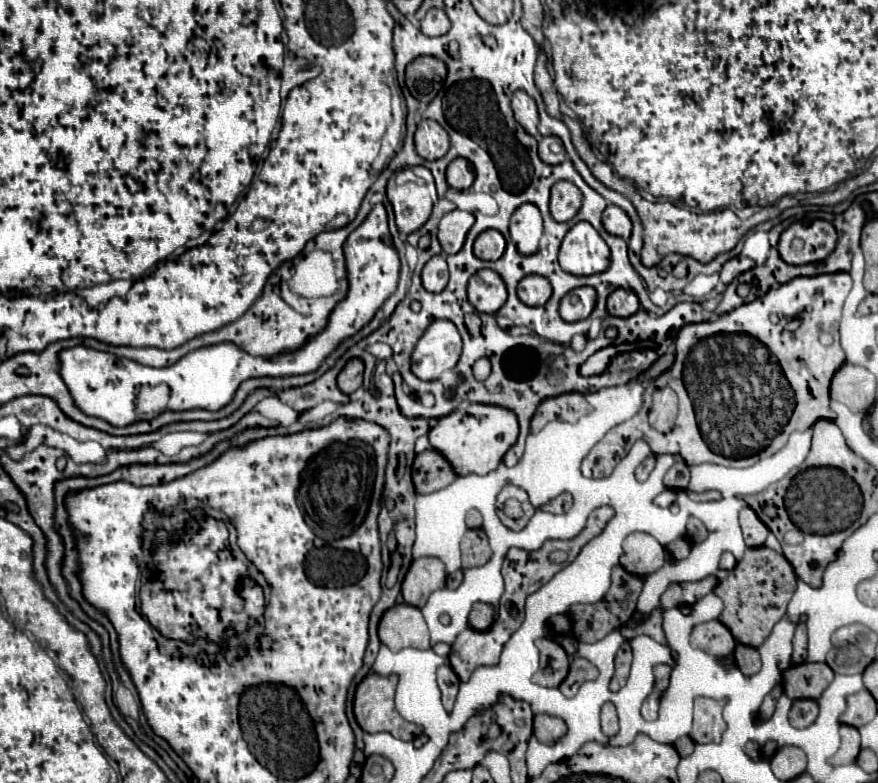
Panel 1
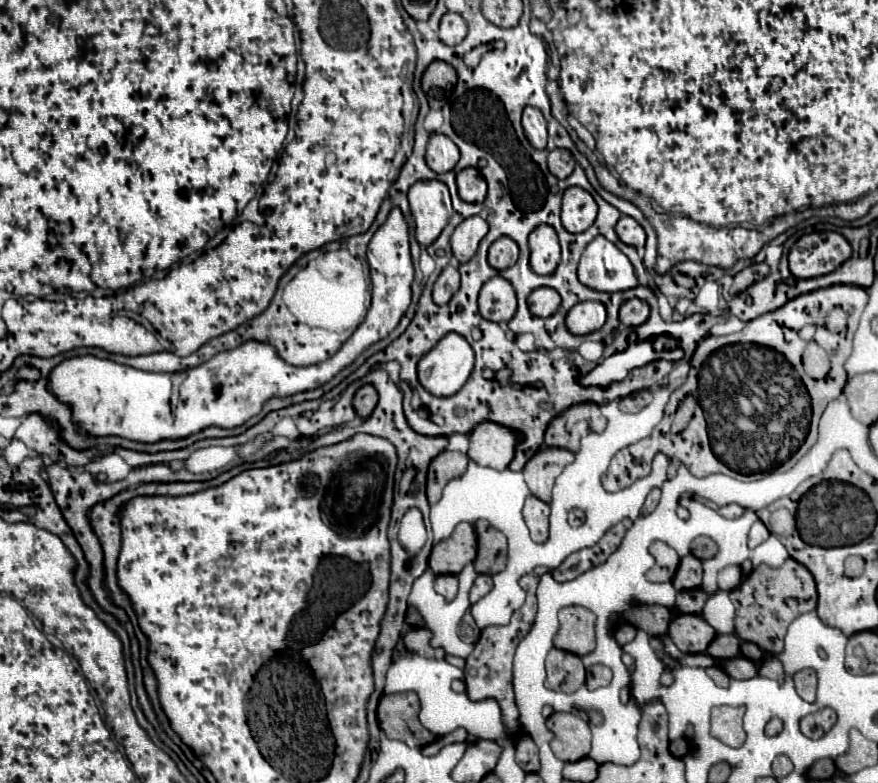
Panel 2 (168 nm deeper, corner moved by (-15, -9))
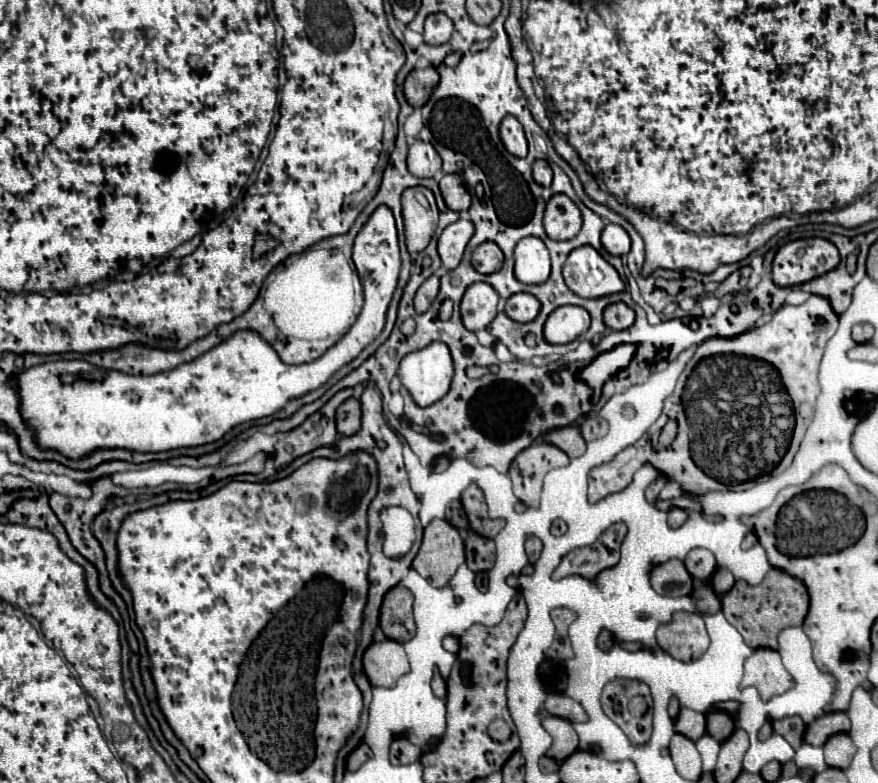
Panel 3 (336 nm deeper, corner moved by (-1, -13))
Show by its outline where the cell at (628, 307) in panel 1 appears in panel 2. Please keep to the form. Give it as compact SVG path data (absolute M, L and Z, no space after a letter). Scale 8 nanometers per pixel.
M637 297L625 301L619 309L619 319L623 325L629 325L629 327L637 327L641 323L645 323L649 317L649 305Z

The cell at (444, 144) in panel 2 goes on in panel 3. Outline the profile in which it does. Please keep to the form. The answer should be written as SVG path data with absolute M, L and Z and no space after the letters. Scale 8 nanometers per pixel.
M417 139L409 147L407 167L409 167L411 175L415 175L415 177L433 177L435 171L441 169L441 157L437 155L437 151L433 149L431 143Z

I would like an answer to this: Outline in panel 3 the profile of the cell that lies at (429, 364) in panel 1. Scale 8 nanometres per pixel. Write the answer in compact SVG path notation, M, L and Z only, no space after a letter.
M433 341L425 349L405 355L397 375L419 407L433 405L447 395L453 379L449 347L441 341Z

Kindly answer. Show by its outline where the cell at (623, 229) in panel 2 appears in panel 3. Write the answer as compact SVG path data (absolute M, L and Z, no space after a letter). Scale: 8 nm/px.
M607 223L607 227L603 229L601 233L601 243L603 247L611 253L611 255L625 255L629 253L629 245L631 245L631 239L627 235L627 231L621 227L621 225L613 225L613 223Z

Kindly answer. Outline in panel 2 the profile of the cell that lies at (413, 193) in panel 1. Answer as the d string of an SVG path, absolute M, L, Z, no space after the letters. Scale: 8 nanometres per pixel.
M417 181L407 197L415 221L415 239L421 247L427 247L439 237L449 221L443 195L435 181Z

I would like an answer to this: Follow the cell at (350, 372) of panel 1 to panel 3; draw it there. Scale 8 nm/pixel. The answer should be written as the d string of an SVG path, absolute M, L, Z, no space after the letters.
M347 399L337 409L337 431L341 435L355 435L361 429L361 403L357 399Z

